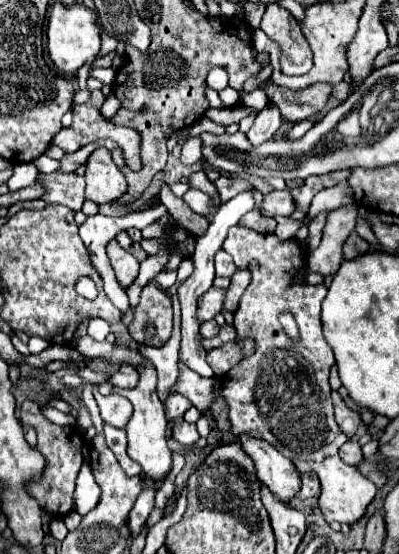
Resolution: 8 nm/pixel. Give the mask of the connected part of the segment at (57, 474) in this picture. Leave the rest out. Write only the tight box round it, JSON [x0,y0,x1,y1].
[21,401,83,517]

